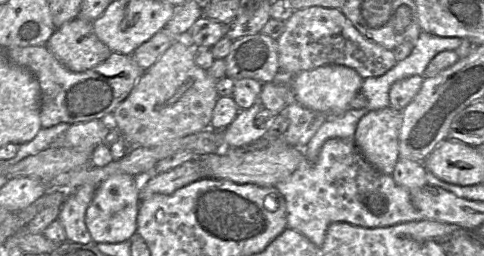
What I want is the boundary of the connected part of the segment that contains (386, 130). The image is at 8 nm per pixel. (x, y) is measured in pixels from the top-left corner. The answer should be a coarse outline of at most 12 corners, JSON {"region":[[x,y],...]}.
{"region":[[370,111],[354,134],[363,158],[391,175],[399,159],[402,112]]}

